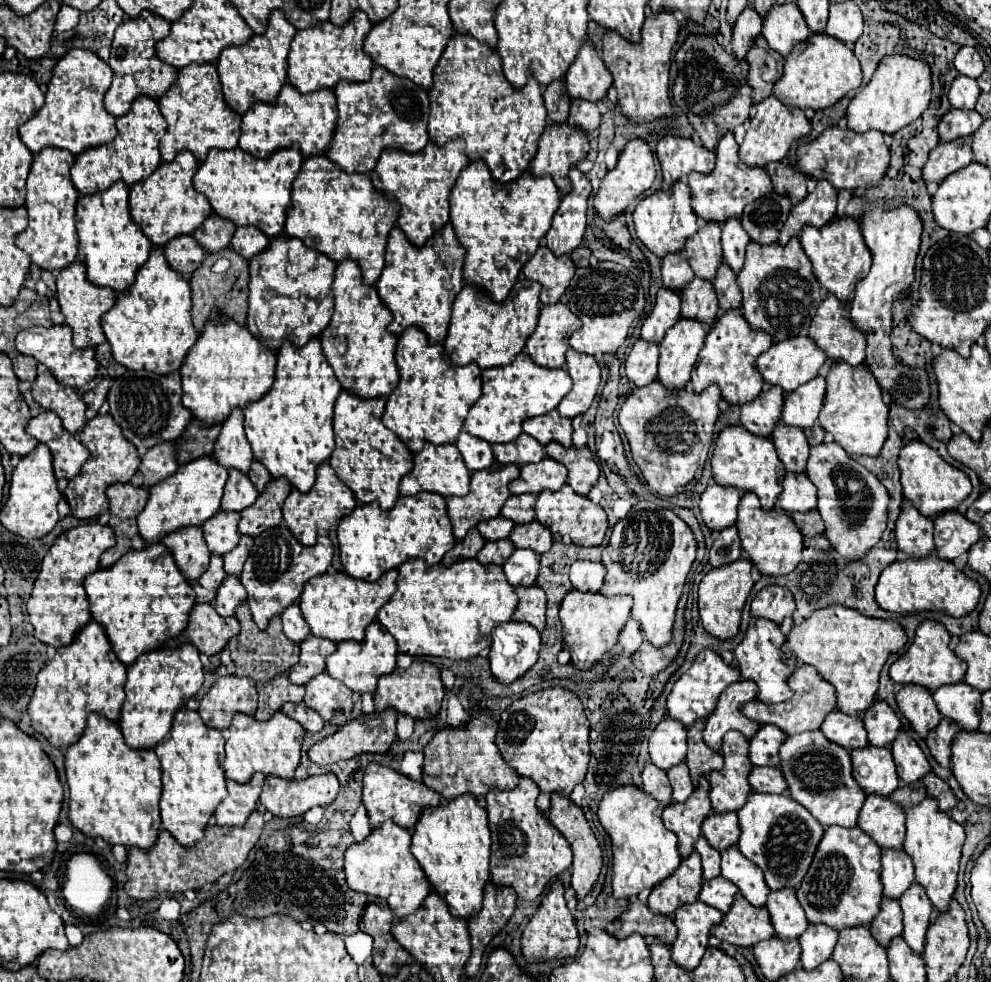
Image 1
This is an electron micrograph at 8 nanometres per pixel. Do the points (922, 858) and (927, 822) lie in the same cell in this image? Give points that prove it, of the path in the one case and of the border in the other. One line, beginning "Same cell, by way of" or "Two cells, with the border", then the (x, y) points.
Same cell, by way of (925, 839)

